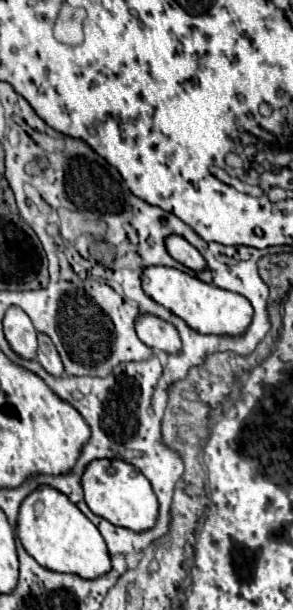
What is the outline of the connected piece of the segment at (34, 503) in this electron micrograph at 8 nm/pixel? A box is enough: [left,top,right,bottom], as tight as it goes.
[16,486,112,580]

